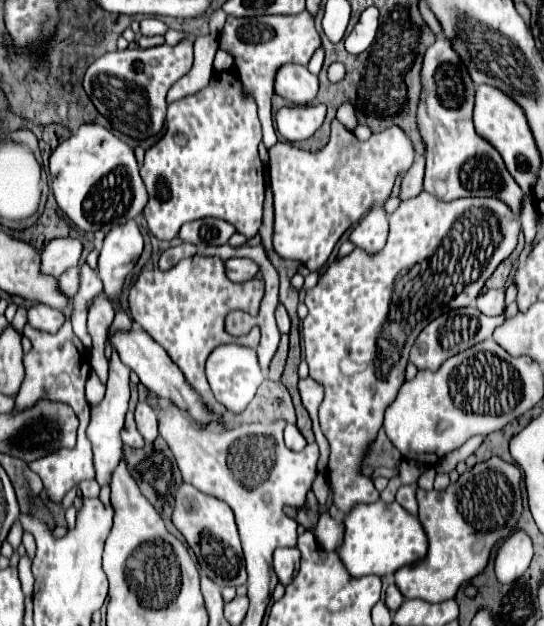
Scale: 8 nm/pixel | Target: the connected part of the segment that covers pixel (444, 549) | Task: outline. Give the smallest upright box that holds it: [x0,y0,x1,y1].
[394,457,522,603]

